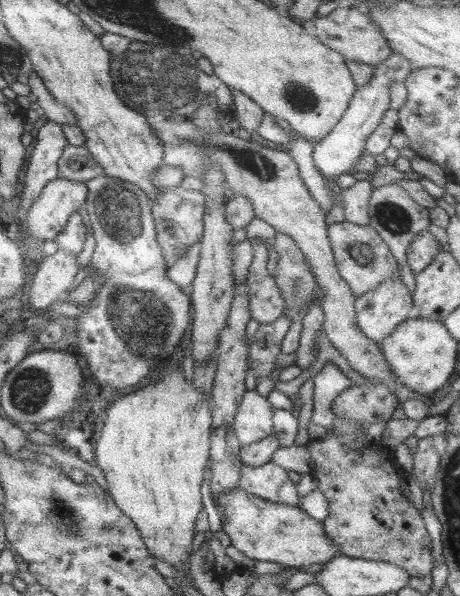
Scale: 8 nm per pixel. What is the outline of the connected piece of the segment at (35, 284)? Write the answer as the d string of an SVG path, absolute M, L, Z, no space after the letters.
M61 250L43 257L29 288L29 302L35 309L47 309L67 295L75 274L81 269L75 258Z

